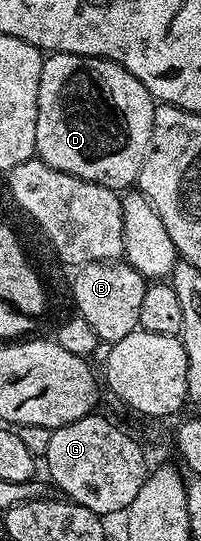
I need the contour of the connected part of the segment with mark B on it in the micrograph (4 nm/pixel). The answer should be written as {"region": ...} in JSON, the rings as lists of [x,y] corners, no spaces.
{"region":[[[126,261],[110,263],[86,263],[75,272],[72,279],[72,299],[76,302],[75,314],[83,317],[98,333],[101,344],[111,345],[122,341],[140,326],[138,309],[142,309],[142,297],[146,280]]]}

